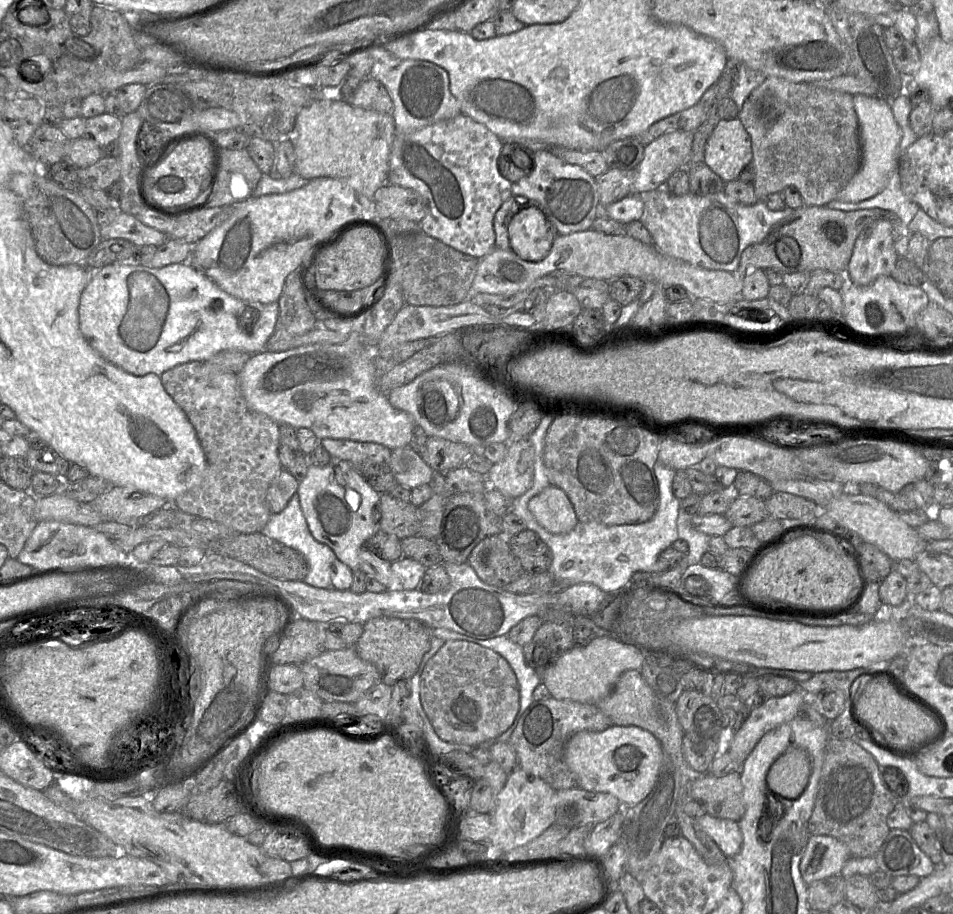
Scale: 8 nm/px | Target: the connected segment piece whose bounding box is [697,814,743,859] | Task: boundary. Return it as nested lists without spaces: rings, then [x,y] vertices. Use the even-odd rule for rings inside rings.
[[[709,814],[698,818],[697,822],[728,859],[739,853],[743,837],[737,822]]]

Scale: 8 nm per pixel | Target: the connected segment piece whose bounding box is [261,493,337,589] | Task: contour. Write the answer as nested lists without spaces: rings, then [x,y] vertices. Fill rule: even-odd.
[[[297,493],[293,495],[283,511],[271,515],[261,533],[281,544],[297,550],[304,556],[308,564],[308,573],[303,579],[306,584],[317,588],[334,589],[331,581],[330,566],[337,557],[329,546],[318,542],[311,534],[302,512]]]

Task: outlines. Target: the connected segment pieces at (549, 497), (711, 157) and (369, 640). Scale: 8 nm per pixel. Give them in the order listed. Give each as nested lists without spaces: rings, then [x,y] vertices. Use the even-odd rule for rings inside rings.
[[[555,485],[532,497],[528,508],[538,523],[553,534],[566,534],[579,523],[568,496]]]
[[[738,117],[719,120],[704,150],[704,162],[725,182],[735,180],[753,160],[751,138]]]
[[[377,617],[363,625],[363,634],[354,646],[365,661],[372,664],[380,675],[380,681],[393,686],[399,680],[408,680],[417,672],[424,655],[431,647],[431,628],[413,619]]]

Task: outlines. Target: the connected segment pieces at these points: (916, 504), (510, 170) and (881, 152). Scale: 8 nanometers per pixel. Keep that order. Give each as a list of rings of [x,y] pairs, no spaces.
[[[872,484],[860,485],[857,489],[864,495],[878,499],[896,512],[923,509],[923,498],[915,489],[914,484],[906,485],[897,493],[892,493]]]
[[[504,142],[499,159],[500,174],[511,183],[528,176],[534,168],[535,152],[517,142]]]
[[[855,94],[852,96],[858,118],[860,142],[860,167],[850,182],[836,197],[844,202],[860,202],[881,192],[899,167],[899,145],[902,131],[890,106],[884,97]]]

